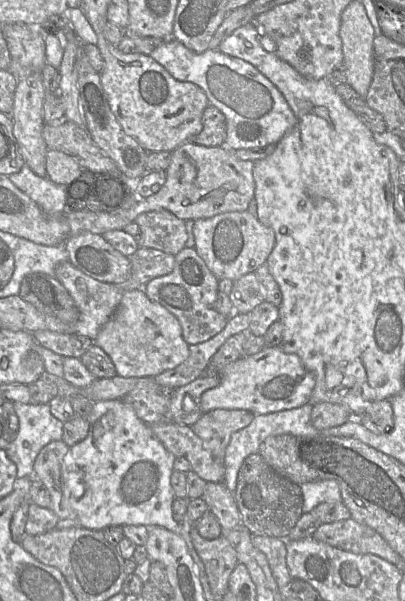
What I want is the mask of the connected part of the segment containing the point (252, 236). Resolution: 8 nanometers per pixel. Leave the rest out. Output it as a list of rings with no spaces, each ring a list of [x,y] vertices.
[[[249,211],[227,212],[194,221],[195,249],[217,279],[236,281],[266,263],[275,246],[274,231]]]

